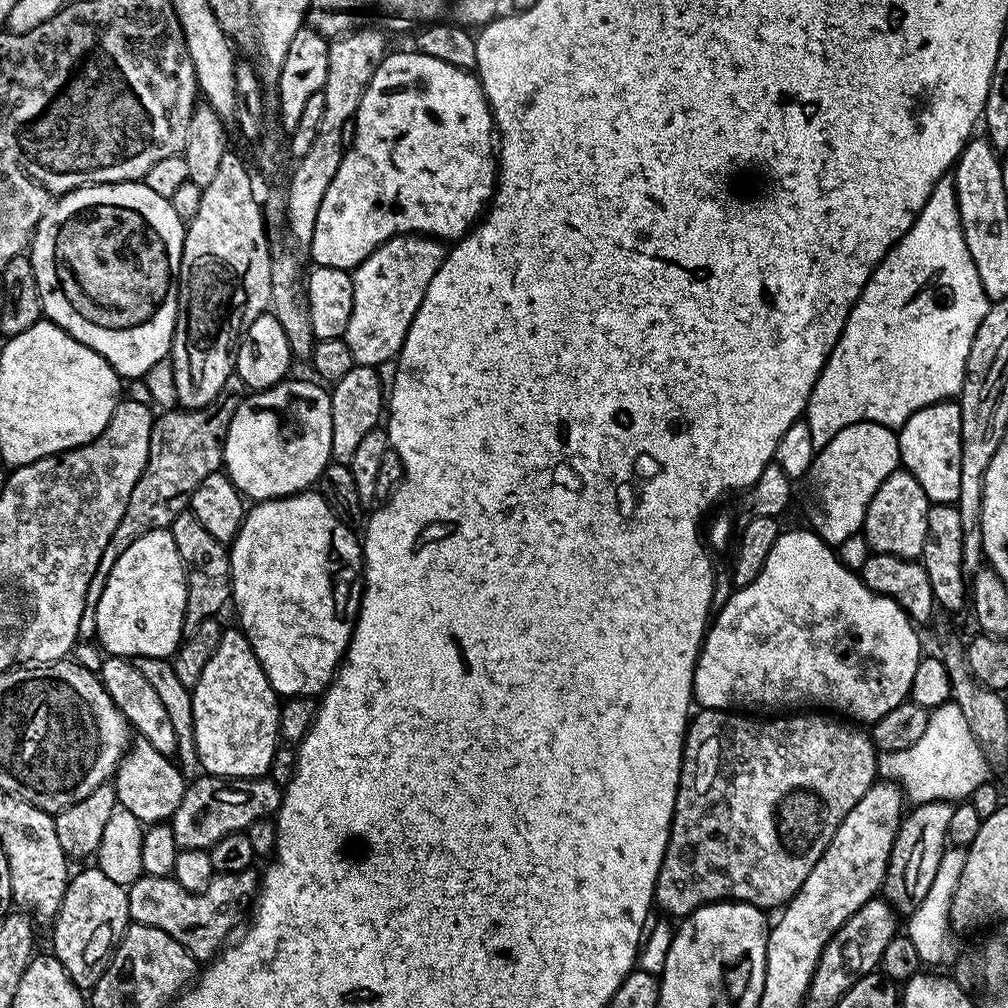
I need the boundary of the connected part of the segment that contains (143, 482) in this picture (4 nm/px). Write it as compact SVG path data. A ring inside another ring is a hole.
M234 374L226 378L226 386L218 390L216 397L206 407L185 411L184 420L167 420L160 415L153 419L146 466L130 493L130 502L126 502L126 514L122 514L118 530L110 534L110 542L102 554L90 586L87 587L82 619L78 622L78 637L81 641L96 640L98 600L105 589L110 570L114 570L114 562L118 562L122 553L132 543L138 542L142 534L150 534L150 530L159 528L171 529L174 518L178 518L178 514L182 514L189 507L192 492L198 490L198 482L202 482L202 478L207 478L209 474L221 471L226 434L245 395L242 378Z

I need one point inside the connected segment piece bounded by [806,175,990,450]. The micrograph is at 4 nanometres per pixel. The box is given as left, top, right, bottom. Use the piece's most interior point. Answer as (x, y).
(906, 342)

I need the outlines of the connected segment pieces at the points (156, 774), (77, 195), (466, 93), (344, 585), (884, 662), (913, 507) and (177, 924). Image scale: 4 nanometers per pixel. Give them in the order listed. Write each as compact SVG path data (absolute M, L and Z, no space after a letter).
M136 738L129 743L120 765L116 767L114 787L117 805L130 810L134 818L147 826L171 821L172 815L178 810L178 802L182 802L186 778L169 757L158 754L150 742Z
M143 182L127 184L89 184L87 188L74 188L64 193L46 210L46 214L38 222L36 232L30 245L30 259L34 266L34 278L40 295L40 306L43 315L53 324L69 332L78 342L90 346L102 358L108 360L108 365L121 378L127 376L144 376L155 364L169 359L174 338L174 326L178 314L178 290L180 289L180 263L182 262L182 246L184 245L184 230L186 224L178 216L171 200L154 194L150 186Z
M409 50L385 55L378 66L374 78L366 86L366 94L362 94L362 102L354 117L356 133L351 144L347 145L342 166L338 166L338 174L330 182L330 190L326 190L326 198L322 198L322 207L318 210L318 222L314 222L314 238L310 245L313 265L334 266L335 268L353 269L358 267L367 256L374 254L378 246L382 246L391 236L407 236L423 234L441 242L455 242L469 231L484 215L496 187L498 160L494 155L494 121L492 107L484 97L484 88L472 72L462 70L458 66L450 66L450 62L438 62L438 58L426 58L426 54Z
M305 490L296 492L293 496L283 496L277 500L262 500L253 503L245 511L244 521L238 530L238 534L233 538L230 545L230 559L232 562L232 599L231 603L236 604L236 612L240 615L238 627L243 632L245 638L250 642L270 686L281 698L291 698L293 696L319 697L327 692L328 685L336 678L336 673L348 653L348 643L352 637L352 631L356 625L356 616L360 613L360 595L364 592L364 550L362 540L356 536L349 525L343 524L336 517L334 510L326 502L326 498L321 496L319 491Z
M788 530L781 531L780 536L774 542L774 546L770 550L770 554L766 558L766 566L762 566L762 570L758 574L758 578L754 578L754 582L750 582L744 588L736 588L733 591L731 598L726 602L726 606L722 606L720 612L715 613L714 619L711 621L710 627L707 629L704 642L700 645L700 656L696 659L696 669L694 670L694 678L692 679L692 695L695 703L699 705L701 709L705 708L718 708L721 710L752 710L748 708L780 708L776 710L796 710L799 704L808 703L808 706L815 706L820 710L827 710L832 714L843 714L845 717L857 716L860 720L868 720L867 722L875 722L879 716L886 714L890 710L894 710L894 706L903 704L905 700L909 699L912 690L912 679L914 678L914 670L918 670L918 662L922 655L922 649L920 649L920 636L916 632L911 618L905 614L904 611L898 606L898 602L894 602L890 598L885 596L879 596L877 592L871 592L863 582L861 582L859 575L852 572L840 561L839 555L834 551L833 545L827 544L822 537L817 536L815 532L811 530L805 530L805 532L788 532Z
M897 470L878 486L874 498L870 498L870 506L866 506L866 518L862 534L868 547L873 552L882 554L898 554L902 558L915 560L922 554L922 546L926 542L926 518L930 501L926 490L918 486L918 478L914 474Z
M255 867L234 874L221 872L202 892L186 890L172 876L139 876L128 889L128 918L133 924L154 926L166 930L174 942L178 942L197 962L208 962L225 947L224 939L232 928L232 919L242 912L240 896L248 888L258 888L258 872Z

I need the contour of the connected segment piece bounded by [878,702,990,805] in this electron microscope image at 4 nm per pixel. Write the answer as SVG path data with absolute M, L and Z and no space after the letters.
M955 702L943 704L929 711L926 734L922 734L922 738L918 738L918 742L914 742L914 746L910 746L910 750L886 752L878 760L879 775L885 781L895 782L901 793L909 801L912 799L911 803L913 805L925 804L931 800L960 802L971 797L975 788L989 783L988 767L990 767L988 757L980 749L980 744L974 738L970 726L966 724L966 718L962 718L962 710Z

